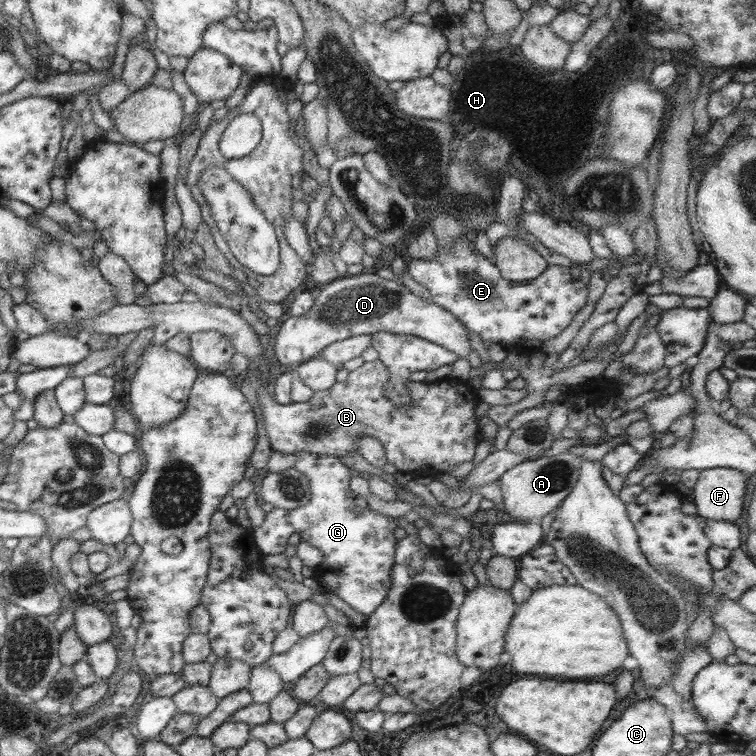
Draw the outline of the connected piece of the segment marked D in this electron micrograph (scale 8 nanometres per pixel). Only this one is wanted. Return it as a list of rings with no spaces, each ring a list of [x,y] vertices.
[[[375,273],[338,277],[318,291],[314,306],[306,314],[284,316],[272,332],[273,356],[288,369],[312,359],[331,342],[377,332],[412,334],[441,345],[457,358],[466,358],[471,349],[466,330],[447,310],[414,296],[404,285],[382,280]]]

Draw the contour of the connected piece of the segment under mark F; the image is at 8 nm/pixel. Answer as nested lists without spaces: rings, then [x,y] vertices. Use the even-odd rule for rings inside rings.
[[[731,468],[699,471],[691,488],[696,515],[703,519],[734,523],[743,512],[748,475]]]

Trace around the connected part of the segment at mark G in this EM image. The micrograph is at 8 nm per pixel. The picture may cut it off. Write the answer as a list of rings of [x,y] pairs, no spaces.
[[[299,451],[294,456],[293,468],[308,478],[310,499],[303,506],[291,510],[272,508],[265,513],[261,525],[251,531],[253,542],[263,555],[281,554],[289,536],[298,534],[301,541],[311,544],[324,554],[315,572],[316,582],[321,582],[326,591],[344,600],[355,612],[369,616],[386,600],[387,592],[392,585],[391,566],[395,542],[398,540],[393,537],[393,531],[398,528],[396,517],[392,517],[388,510],[377,512],[369,509],[367,501],[349,489],[350,469],[343,465],[339,458],[311,454],[307,451]]]

